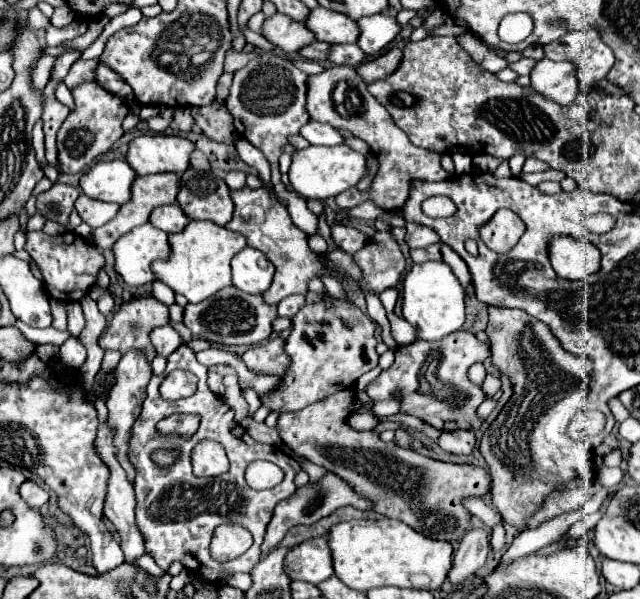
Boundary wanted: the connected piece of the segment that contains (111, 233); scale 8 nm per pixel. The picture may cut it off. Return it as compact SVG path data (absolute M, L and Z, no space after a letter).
M156 173L156 175L146 175L146 177L138 177L132 185L132 201L124 203L120 207L120 213L108 223L108 225L102 225L100 229L94 229L92 235L96 239L96 245L100 245L102 249L112 249L112 245L118 241L118 237L122 237L124 233L132 231L134 227L138 225L144 225L148 223L150 219L150 213L154 207L160 207L160 205L172 205L176 203L176 195L180 191L180 175L178 173Z

